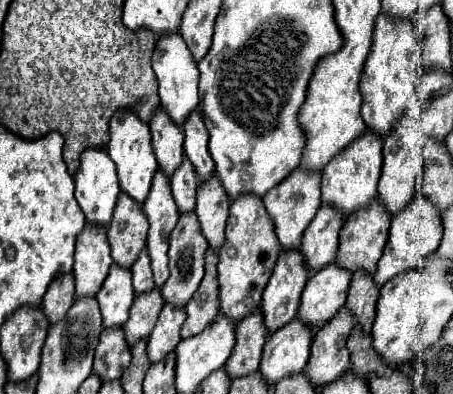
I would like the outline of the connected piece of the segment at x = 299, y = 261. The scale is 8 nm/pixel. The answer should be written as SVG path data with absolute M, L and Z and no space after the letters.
M298 248L282 250L274 274L262 296L262 312L268 330L278 330L298 314L300 294L310 278L308 266Z

